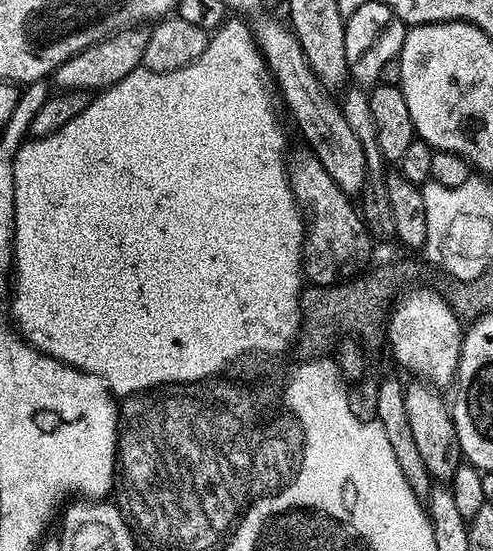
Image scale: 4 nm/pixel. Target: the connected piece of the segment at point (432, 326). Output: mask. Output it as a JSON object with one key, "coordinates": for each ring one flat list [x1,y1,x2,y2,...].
{"coordinates":[[425,286,408,290,392,303,387,315,389,350,393,353,394,360,418,379,438,388,452,387,461,355,462,319,449,305,448,297,444,293,436,294]]}

